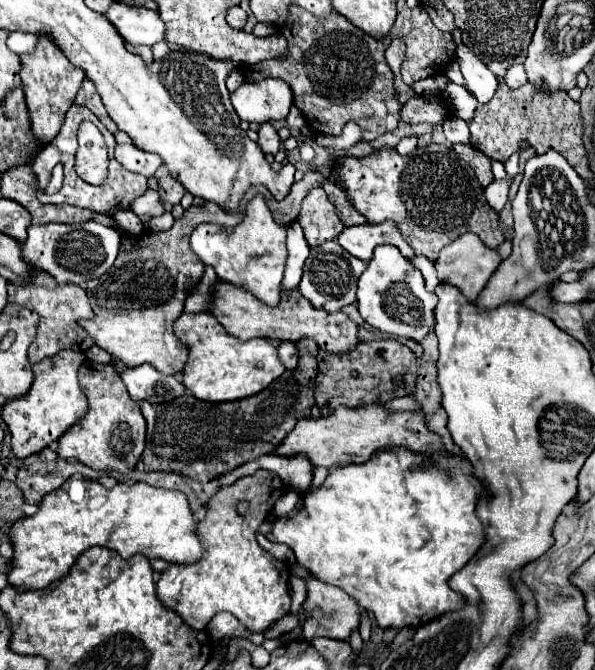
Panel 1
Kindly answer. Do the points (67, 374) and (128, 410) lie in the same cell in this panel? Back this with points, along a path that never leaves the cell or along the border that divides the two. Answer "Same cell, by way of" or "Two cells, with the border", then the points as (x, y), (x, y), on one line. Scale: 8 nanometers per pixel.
Two cells, with the border (57, 441), (68, 429), (71, 429), (73, 424), (81, 421), (87, 413), (87, 397), (83, 394), (78, 381), (79, 366), (86, 359)

